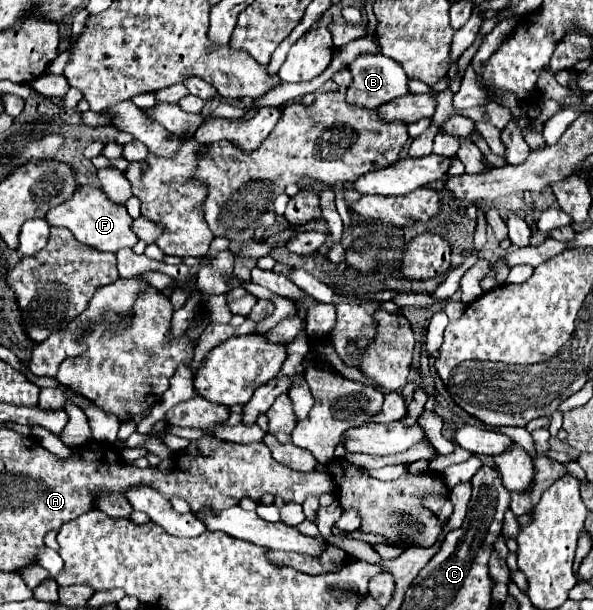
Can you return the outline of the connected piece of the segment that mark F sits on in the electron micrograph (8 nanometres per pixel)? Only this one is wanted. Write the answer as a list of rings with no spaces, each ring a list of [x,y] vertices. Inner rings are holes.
[[[89,185],[77,187],[73,197],[69,201],[61,203],[59,207],[53,207],[45,219],[53,227],[69,229],[77,237],[77,241],[81,241],[93,249],[99,249],[99,251],[115,253],[123,247],[133,247],[137,243],[137,237],[131,231],[133,219],[129,217],[127,209],[123,205],[113,205],[105,197],[105,193],[101,193],[101,189],[97,189],[97,187],[89,187]]]

